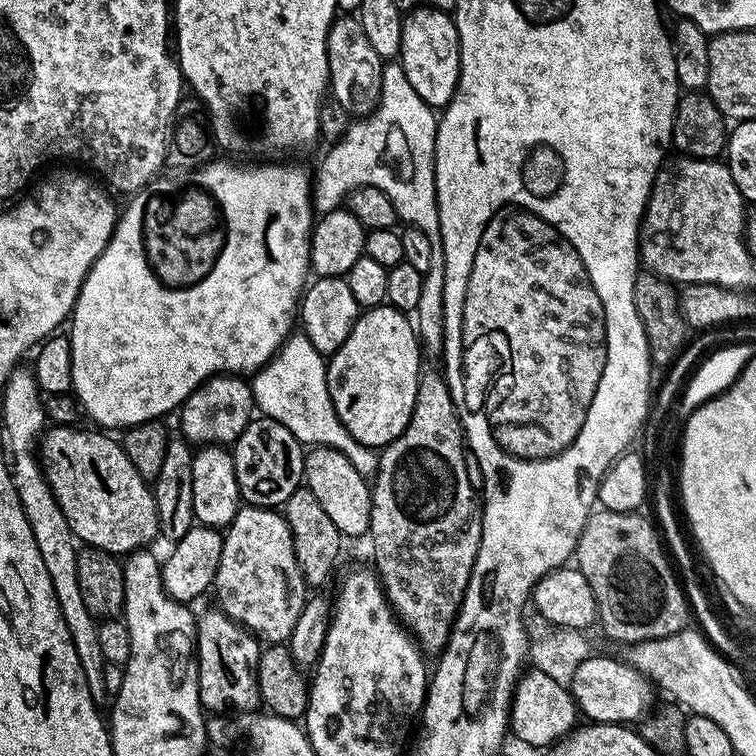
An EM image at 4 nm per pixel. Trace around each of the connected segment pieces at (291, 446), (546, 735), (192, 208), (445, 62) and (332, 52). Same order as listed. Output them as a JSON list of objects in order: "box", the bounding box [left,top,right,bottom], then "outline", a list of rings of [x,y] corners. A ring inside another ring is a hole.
[{"box":[231,415,306,509],"outline":[[[265,415],[249,420],[246,430],[242,430],[234,442],[231,454],[240,499],[244,504],[279,509],[294,490],[302,487],[306,448],[298,438],[294,438],[294,434],[290,434],[290,430],[286,430],[286,426],[282,426],[282,422],[274,422]]]},{"box":[510,669,578,749],"outline":[[[535,669],[525,671],[516,683],[510,709],[510,732],[522,743],[534,748],[545,749],[555,744],[561,737],[568,735],[577,727],[578,709],[576,699],[569,687],[555,682],[545,672]]]},{"box":[70,158,314,430],"outline":[[[228,158],[220,159],[224,160],[212,160],[185,176],[161,174],[148,187],[135,193],[129,199],[132,201],[129,202],[128,209],[119,213],[116,229],[106,250],[102,250],[84,280],[70,317],[72,392],[83,415],[85,412],[96,423],[93,425],[101,429],[127,430],[148,420],[160,420],[167,412],[175,413],[192,391],[214,376],[227,374],[244,378],[255,374],[272,361],[284,341],[293,335],[300,298],[310,280],[308,259],[314,223],[313,181],[310,179],[310,172],[296,164],[288,164],[292,162],[233,162]]]},{"box":[398,6,460,110],"outline":[[[421,6],[403,17],[401,50],[398,62],[410,78],[418,98],[433,110],[443,110],[454,98],[460,73],[460,39],[456,21],[441,8]]]},{"box":[328,14,385,118],"outline":[[[340,14],[333,20],[328,31],[328,71],[330,96],[345,108],[352,118],[369,116],[380,104],[385,61],[370,46],[366,33],[357,17]]]}]

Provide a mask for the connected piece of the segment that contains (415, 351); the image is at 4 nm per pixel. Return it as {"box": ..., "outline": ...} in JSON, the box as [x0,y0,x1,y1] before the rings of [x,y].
{"box":[327,306,422,450],"outline":[[[391,306],[369,308],[361,311],[354,322],[354,330],[350,330],[350,338],[342,342],[342,346],[332,353],[327,361],[328,389],[334,402],[334,410],[350,430],[350,434],[359,444],[365,444],[373,450],[383,450],[394,438],[406,430],[410,422],[410,414],[414,414],[414,402],[418,398],[418,382],[422,371],[422,345],[416,335],[413,321],[403,312]]]}

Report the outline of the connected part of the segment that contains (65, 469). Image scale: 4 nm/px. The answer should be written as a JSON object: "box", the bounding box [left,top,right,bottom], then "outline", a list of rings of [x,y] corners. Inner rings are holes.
{"box":[39,426,161,554],"outline":[[[52,426],[45,431],[39,443],[40,466],[48,480],[50,490],[56,496],[66,522],[72,528],[72,535],[81,545],[101,548],[113,554],[131,554],[149,547],[155,536],[161,535],[160,515],[156,513],[156,497],[149,481],[134,470],[134,462],[126,454],[119,439],[111,440],[111,435],[100,430],[87,432],[81,426]]]}

